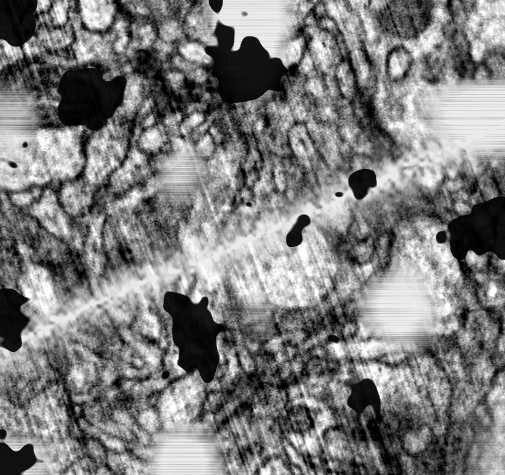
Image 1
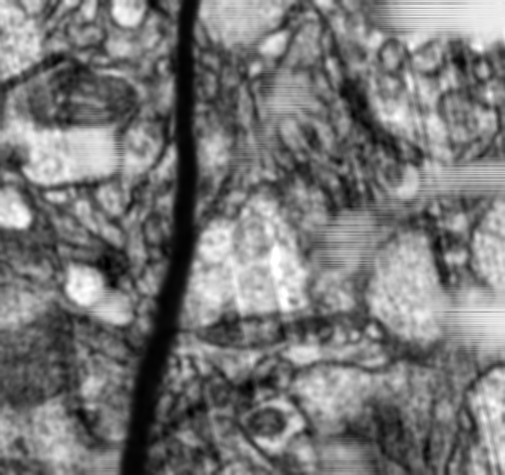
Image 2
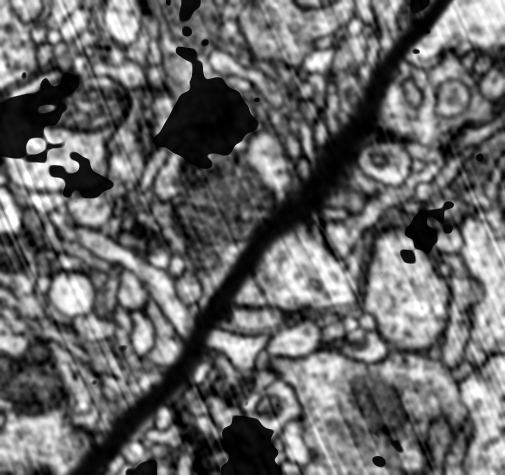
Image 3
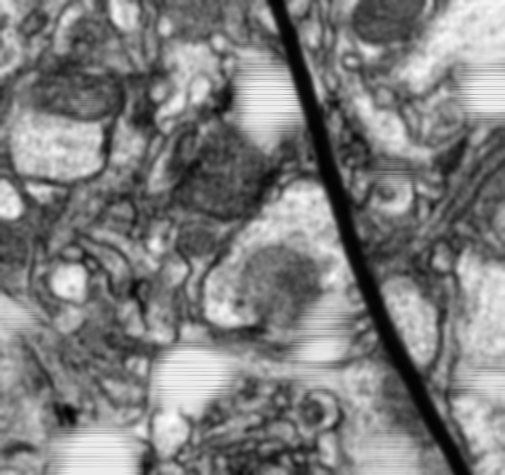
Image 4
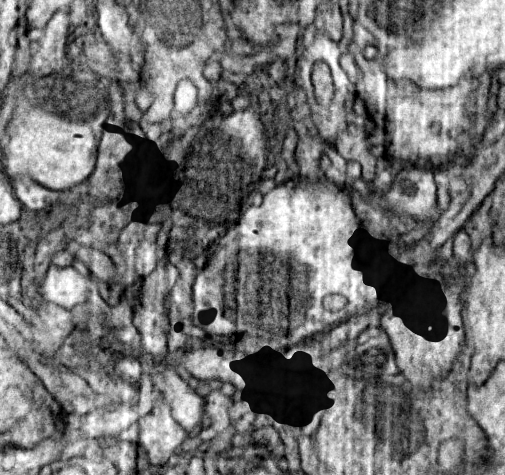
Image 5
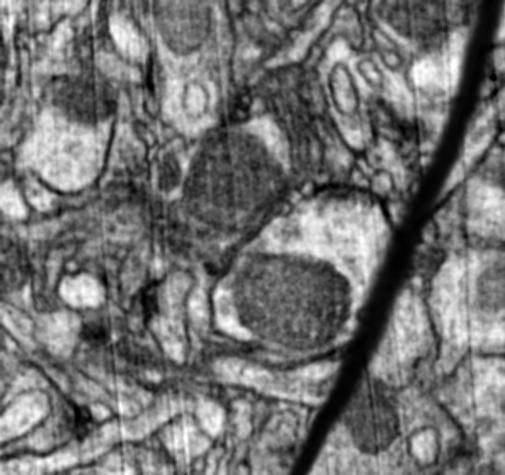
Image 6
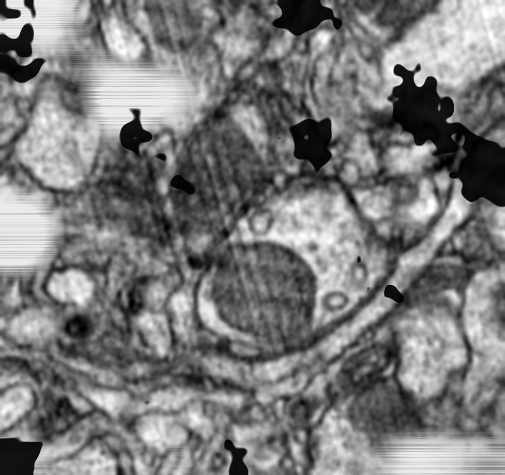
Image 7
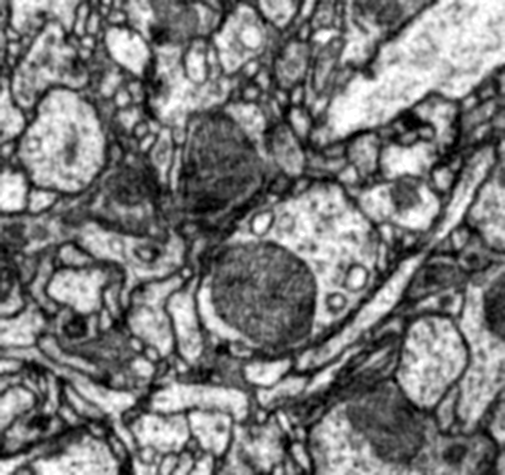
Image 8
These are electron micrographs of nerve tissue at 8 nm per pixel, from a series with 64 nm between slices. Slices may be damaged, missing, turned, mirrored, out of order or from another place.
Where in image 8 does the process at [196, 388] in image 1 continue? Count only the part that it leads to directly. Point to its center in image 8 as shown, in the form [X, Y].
[168, 434]

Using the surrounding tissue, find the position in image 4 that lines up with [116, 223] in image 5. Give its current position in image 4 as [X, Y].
[127, 219]

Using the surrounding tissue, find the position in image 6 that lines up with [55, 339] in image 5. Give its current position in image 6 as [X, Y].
[70, 344]

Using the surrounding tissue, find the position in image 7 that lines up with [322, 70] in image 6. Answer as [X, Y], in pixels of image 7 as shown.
[304, 64]

